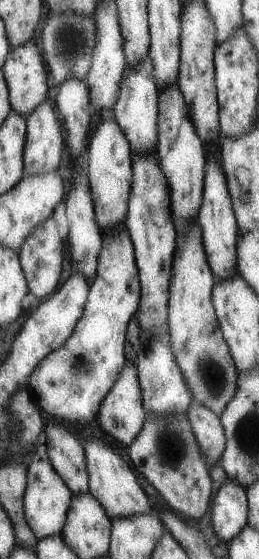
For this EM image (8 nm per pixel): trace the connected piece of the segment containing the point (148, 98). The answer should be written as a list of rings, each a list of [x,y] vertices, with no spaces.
[[[149,56],[141,59],[135,65],[125,66],[121,83],[119,83],[119,97],[117,97],[111,113],[117,121],[119,129],[123,131],[123,135],[129,143],[129,149],[133,154],[149,153],[149,151],[155,149],[155,143],[157,143],[157,115],[159,115],[157,96],[157,84],[153,77],[153,65],[151,65]]]

